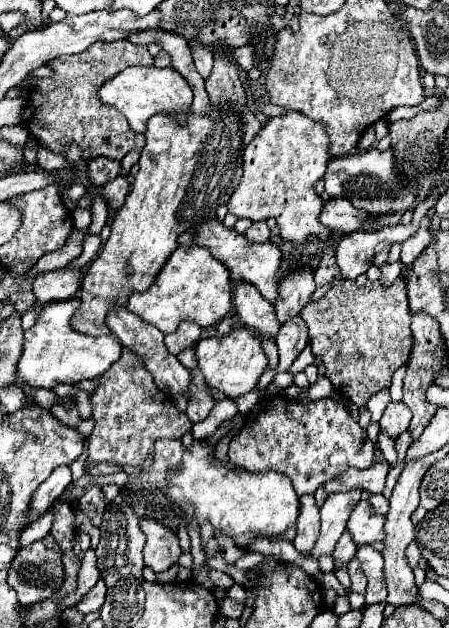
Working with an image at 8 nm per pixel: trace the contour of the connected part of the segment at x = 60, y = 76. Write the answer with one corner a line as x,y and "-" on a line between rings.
129,40
95,42
81,54
49,60
47,66
53,68
53,74
49,78
33,80
33,88
21,114
23,126
33,138
41,142
41,146
49,148
55,154
65,154
65,150
75,142
81,150
83,160
97,156
123,160
127,152
141,150
145,146
145,136
133,132
119,110
113,110
99,100
99,86
129,66
151,64
153,56
147,52
147,46
135,46

